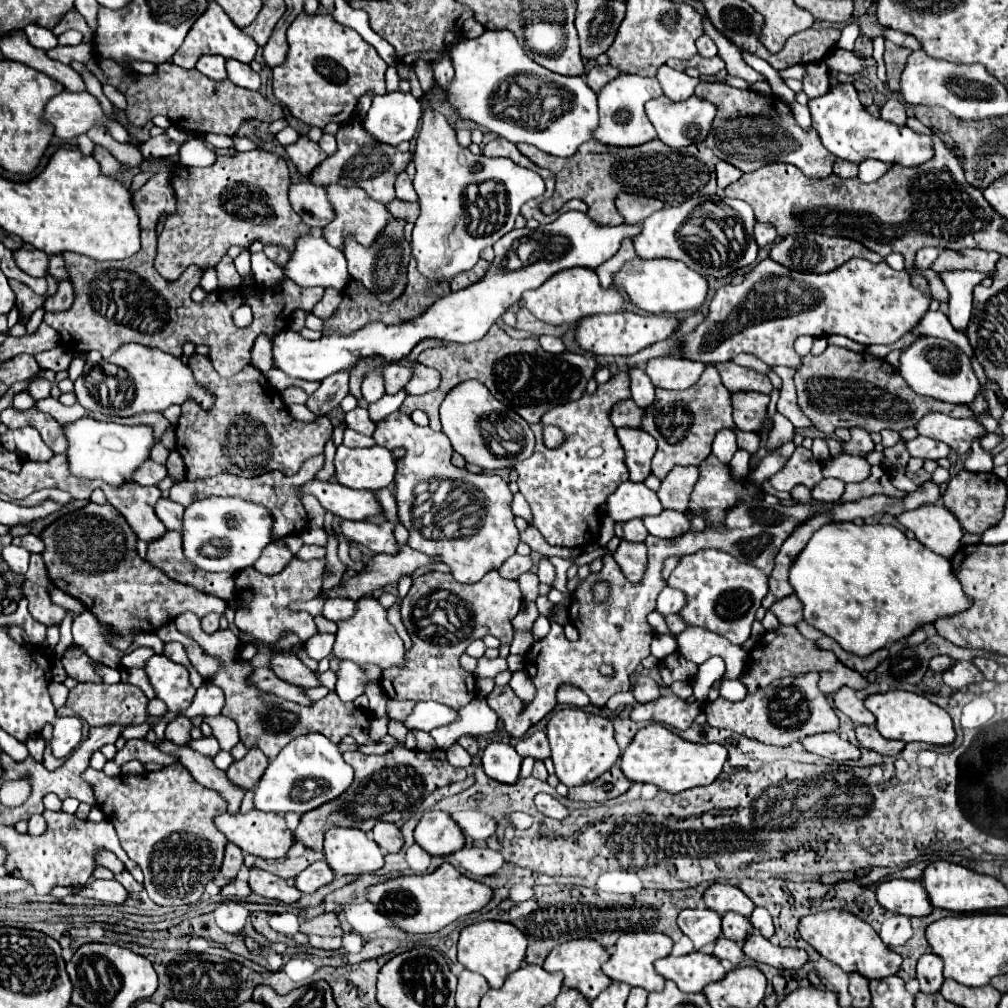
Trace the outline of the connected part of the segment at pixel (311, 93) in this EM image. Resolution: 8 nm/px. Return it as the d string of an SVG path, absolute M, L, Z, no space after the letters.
M300 12L294 22L288 28L288 56L284 66L272 68L274 78L274 96L278 102L290 110L292 116L306 122L308 126L320 126L324 128L328 122L346 122L350 120L356 102L362 94L374 92L374 94L386 94L384 74L388 64L378 56L376 48L368 44L356 30L338 24L330 14L308 14Z

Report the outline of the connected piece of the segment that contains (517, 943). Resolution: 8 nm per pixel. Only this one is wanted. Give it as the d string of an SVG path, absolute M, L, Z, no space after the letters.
M484 920L466 926L460 932L458 938L458 962L472 970L482 974L492 988L500 988L506 980L508 974L520 968L526 952L526 936L510 922L494 922L494 920Z

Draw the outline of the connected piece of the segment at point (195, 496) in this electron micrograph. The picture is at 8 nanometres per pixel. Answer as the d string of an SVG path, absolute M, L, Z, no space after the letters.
M324 454L306 460L302 464L300 472L294 474L294 476L286 476L286 474L274 470L274 472L266 472L266 474L254 476L254 478L240 478L240 476L234 476L234 474L218 474L218 476L200 478L200 480L194 480L194 482L182 480L182 482L176 482L170 488L170 498L174 502L180 502L182 506L188 506L190 502L206 498L206 496L238 496L238 498L242 498L246 502L262 504L264 508L268 508L268 512L272 514L272 520L274 520L274 524L272 524L272 536L280 538L280 536L286 536L286 534L298 534L308 524L306 510L304 510L300 498L294 494L294 488L298 484L302 484L302 482L312 480L322 466L324 466Z

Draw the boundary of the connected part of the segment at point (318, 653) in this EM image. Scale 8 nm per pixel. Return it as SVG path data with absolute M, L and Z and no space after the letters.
M318 632L318 634L304 646L304 650L308 652L310 658L322 660L322 658L326 658L326 656L332 654L335 638L335 634L322 634L322 632Z

